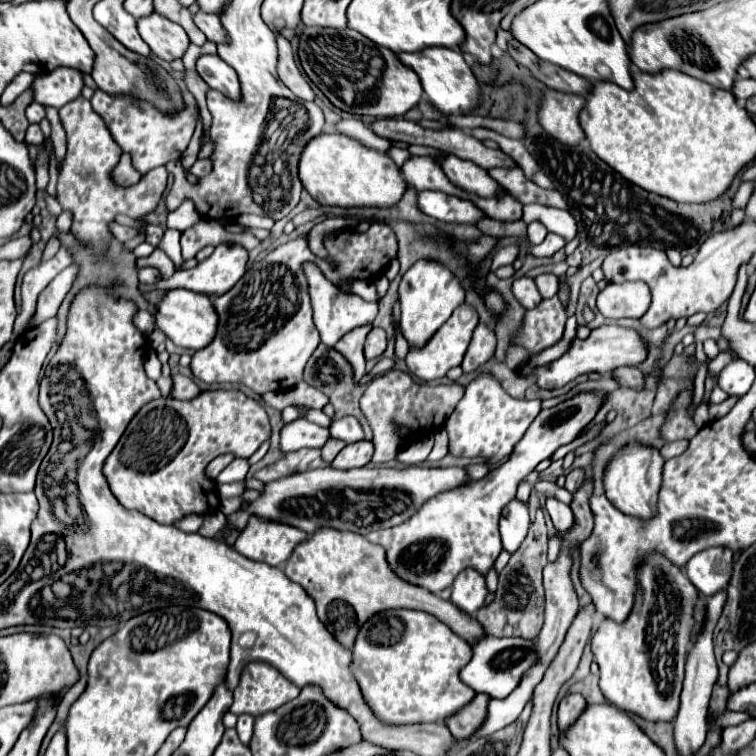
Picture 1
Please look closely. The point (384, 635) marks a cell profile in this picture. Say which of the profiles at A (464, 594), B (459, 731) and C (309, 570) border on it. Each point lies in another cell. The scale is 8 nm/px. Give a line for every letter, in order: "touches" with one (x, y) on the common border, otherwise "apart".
A: apart
B: touches (459, 709)
C: touches (412, 609)

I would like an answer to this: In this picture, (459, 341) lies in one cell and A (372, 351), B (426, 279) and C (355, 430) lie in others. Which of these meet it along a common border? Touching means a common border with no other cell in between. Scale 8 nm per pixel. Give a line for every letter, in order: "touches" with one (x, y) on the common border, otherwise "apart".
A: apart
B: touches (437, 329)
C: apart

